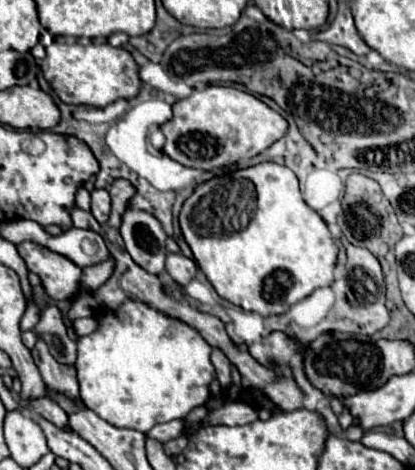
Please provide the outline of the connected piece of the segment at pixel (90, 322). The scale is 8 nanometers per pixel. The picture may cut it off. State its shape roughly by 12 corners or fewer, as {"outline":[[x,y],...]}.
{"outline":[[96,317],[74,321],[78,337],[92,333],[98,327]]}

